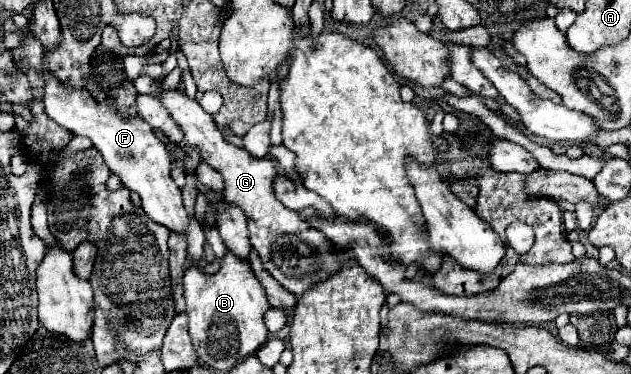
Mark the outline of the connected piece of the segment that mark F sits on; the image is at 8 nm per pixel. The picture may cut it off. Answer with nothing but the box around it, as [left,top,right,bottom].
[43,74,205,262]

